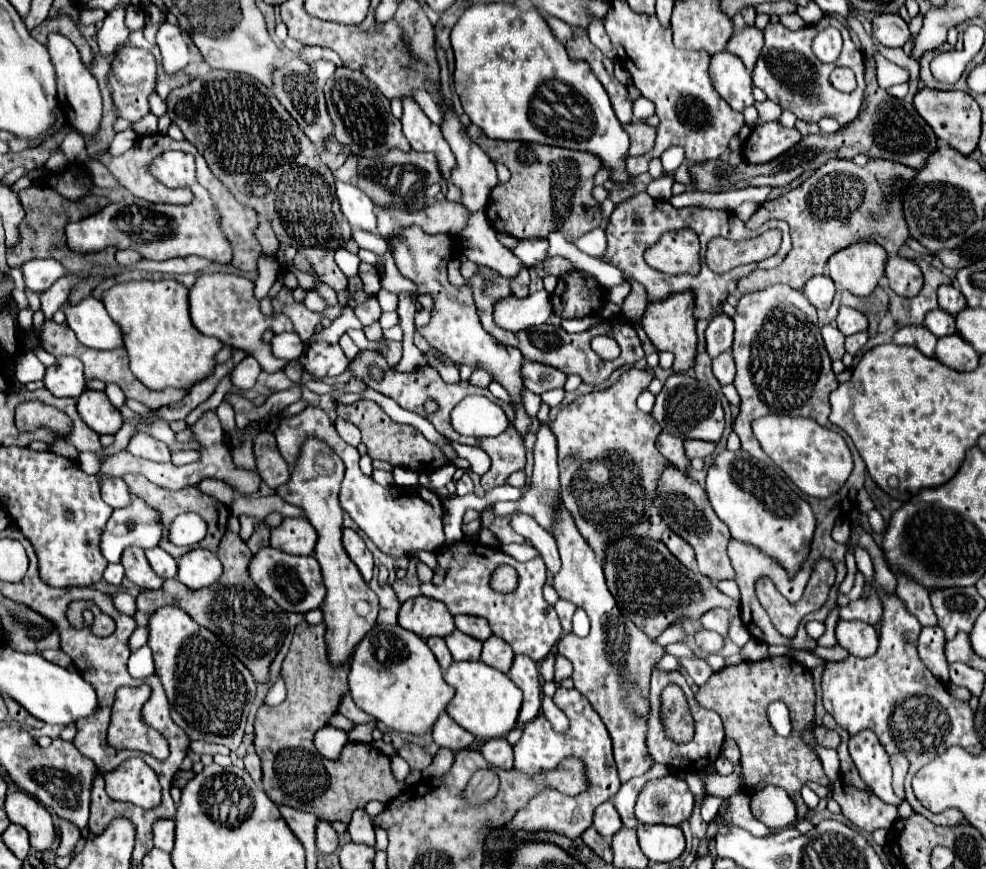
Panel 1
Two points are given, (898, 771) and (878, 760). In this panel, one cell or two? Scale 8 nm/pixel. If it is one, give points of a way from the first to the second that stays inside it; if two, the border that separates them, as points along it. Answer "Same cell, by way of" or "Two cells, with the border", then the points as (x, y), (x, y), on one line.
Two cells, with the border (890, 755), (890, 766), (892, 768), (892, 787), (894, 788), (894, 791), (897, 794), (897, 796), (904, 800)

